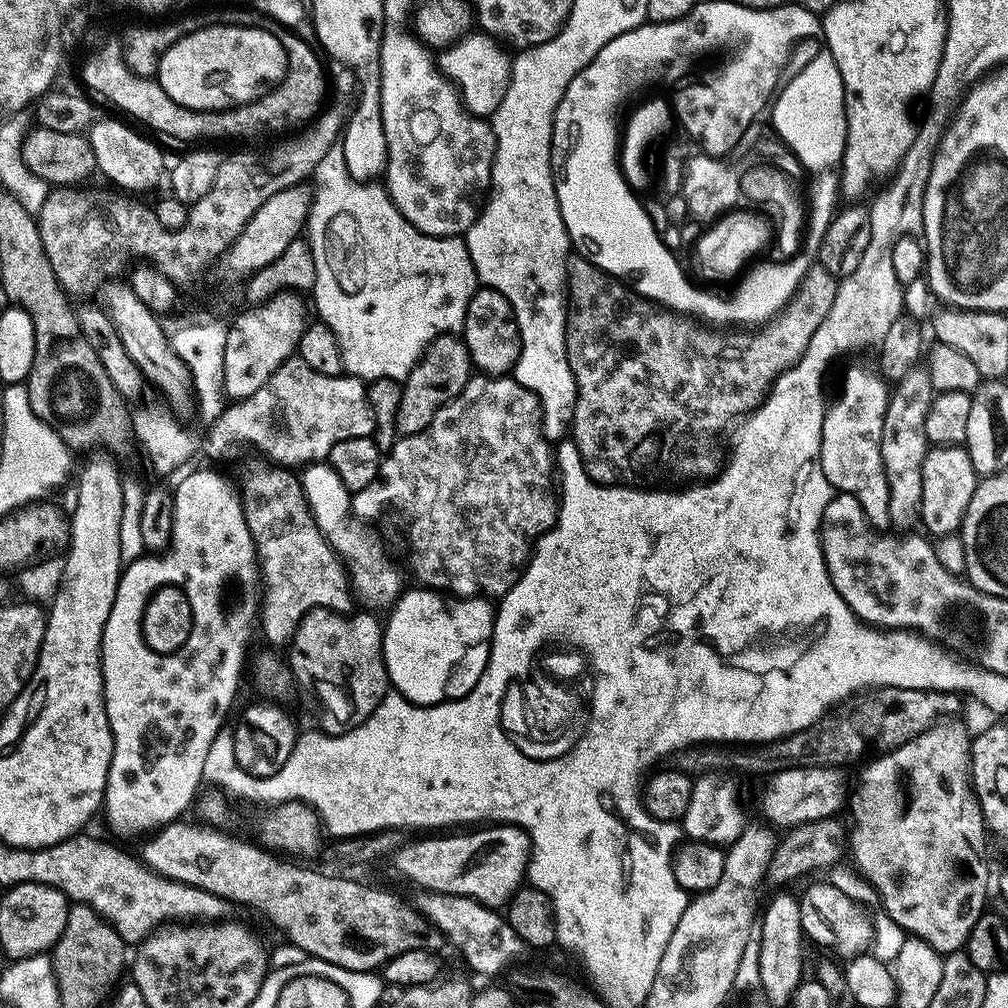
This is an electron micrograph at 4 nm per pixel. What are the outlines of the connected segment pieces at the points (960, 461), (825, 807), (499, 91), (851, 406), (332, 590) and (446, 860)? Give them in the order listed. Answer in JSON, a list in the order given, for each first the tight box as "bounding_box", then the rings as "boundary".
[{"bounding_box":[920,446,978,537],"boundary":[[[932,446],[922,462],[922,506],[920,507],[920,524],[925,533],[933,537],[950,536],[959,533],[960,523],[964,520],[966,510],[970,506],[970,498],[974,494],[978,477],[970,462],[970,454],[963,446]]]},{"bounding_box":[764,766,850,830],"boundary":[[[825,766],[822,768],[784,768],[780,772],[775,773],[767,781],[767,783],[769,782],[768,789],[764,792],[764,812],[769,816],[767,819],[773,825],[778,824],[782,827],[782,830],[789,830],[798,824],[835,817],[840,812],[838,810],[843,804],[845,807],[846,801],[850,796],[850,788],[844,785],[844,776],[840,772],[843,771],[839,767]]]},{"bounding_box":[438,34,512,117],"boundary":[[[468,34],[439,53],[438,66],[456,85],[464,107],[475,116],[491,117],[508,89],[512,77],[512,60],[504,53],[499,39],[487,34]]]},{"bounding_box":[819,371,890,530],"boundary":[[[875,371],[872,372],[845,374],[840,397],[827,405],[824,414],[819,462],[833,489],[858,498],[864,517],[873,529],[884,530],[890,524],[890,486],[882,466],[880,443],[890,388]]]},{"bounding_box":[242,463,354,645],"boundary":[[[264,463],[249,466],[244,476],[242,503],[256,544],[258,576],[262,581],[258,628],[260,624],[270,643],[287,645],[301,617],[310,609],[333,608],[335,612],[347,613],[353,607],[354,596],[340,557],[328,545],[308,505],[301,477],[287,467]]]},{"bounding_box":[395,824,530,909],"boundary":[[[515,824],[480,826],[477,832],[464,830],[461,836],[432,834],[429,840],[405,843],[395,853],[397,868],[419,889],[455,896],[470,896],[480,904],[499,909],[525,883],[530,859],[528,833]]]}]

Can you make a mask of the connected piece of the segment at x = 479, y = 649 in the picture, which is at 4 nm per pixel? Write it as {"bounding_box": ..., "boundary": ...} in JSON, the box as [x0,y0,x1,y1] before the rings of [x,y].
{"bounding_box":[384,588,495,704],"boundary":[[[417,588],[403,591],[396,603],[389,609],[388,622],[384,624],[384,665],[391,687],[413,704],[441,703],[447,697],[447,690],[454,677],[457,691],[468,691],[478,682],[488,661],[487,645],[491,641],[495,605],[482,594],[445,601],[435,589]]]}

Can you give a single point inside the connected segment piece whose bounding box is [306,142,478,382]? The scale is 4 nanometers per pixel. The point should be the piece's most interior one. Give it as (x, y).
(400, 288)

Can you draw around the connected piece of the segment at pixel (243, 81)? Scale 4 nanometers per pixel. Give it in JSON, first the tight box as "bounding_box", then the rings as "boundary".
{"bounding_box":[155,24,287,112],"boundary":[[[212,24],[209,28],[194,30],[182,38],[178,38],[178,42],[174,42],[165,52],[160,53],[160,69],[156,71],[155,79],[159,80],[162,90],[166,90],[166,94],[170,94],[170,98],[174,98],[174,102],[178,102],[182,106],[190,106],[194,110],[221,112],[224,108],[236,108],[239,104],[253,104],[257,98],[268,92],[271,85],[282,79],[287,69],[286,50],[282,50],[282,42],[278,42],[278,38],[274,38],[274,34],[261,28],[243,28],[237,24]]]}

